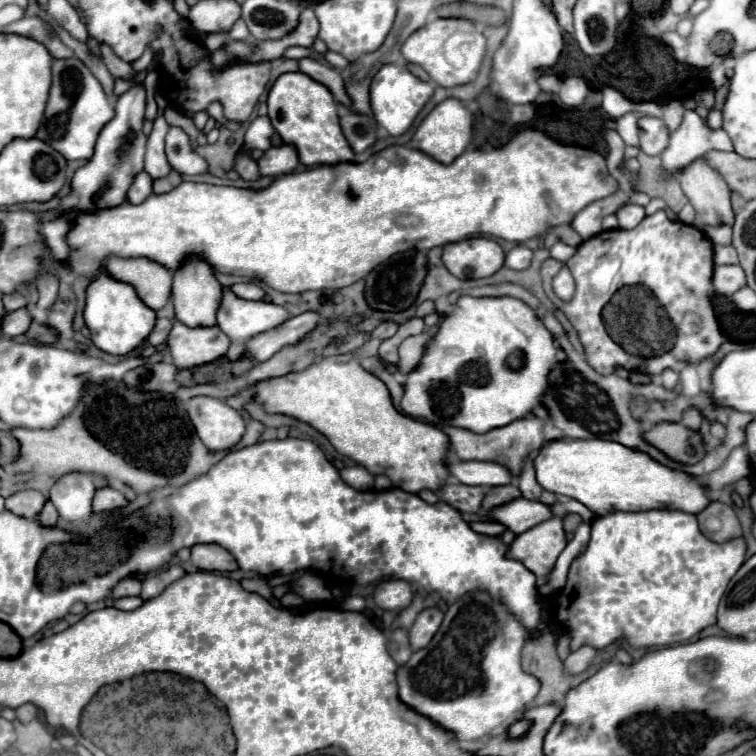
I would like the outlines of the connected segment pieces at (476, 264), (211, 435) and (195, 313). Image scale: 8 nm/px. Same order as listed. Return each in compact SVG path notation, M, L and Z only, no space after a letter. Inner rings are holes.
M466 238L446 244L442 260L456 278L486 278L504 264L504 252L490 238Z
M194 396L186 404L196 434L208 450L230 450L244 434L244 420L224 400Z
M192 254L188 256L178 270L174 270L174 282L172 282L172 302L174 302L174 310L176 310L176 320L180 320L186 326L214 326L216 324L216 310L220 304L220 296L222 296L222 286L214 276L212 266Z

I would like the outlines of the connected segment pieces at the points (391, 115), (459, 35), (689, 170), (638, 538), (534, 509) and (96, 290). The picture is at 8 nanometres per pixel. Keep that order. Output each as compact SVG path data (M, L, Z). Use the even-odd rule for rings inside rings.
M384 64L376 72L370 84L370 106L372 106L378 126L386 128L388 134L392 136L404 134L414 122L414 118L418 116L418 112L422 110L422 106L430 100L432 92L434 92L434 84L418 80L414 74L408 72L408 68L398 66L398 64Z
M436 18L418 28L402 44L402 56L408 62L420 64L438 86L460 86L476 80L486 52L486 38L480 28L464 18Z
M696 158L690 166L676 174L682 184L684 194L696 210L694 226L702 228L706 224L732 224L730 190L724 178L706 162L706 158Z
M656 510L656 512L612 512L608 516L598 516L592 522L592 538L590 544L586 548L584 554L580 554L568 572L568 582L560 594L558 606L556 606L556 618L560 624L564 624L570 632L572 632L572 650L576 650L582 644L590 644L594 648L604 648L610 642L618 640L618 638L628 638L628 642L636 648L662 648L662 646L670 646L674 642L680 642L680 638L690 638L696 636L702 628L710 626L716 622L716 608L720 602L720 596L724 596L728 580L736 574L736 568L740 568L740 564L744 562L744 554L746 554L746 542L742 538L734 538L730 542L724 544L716 544L712 540L708 540L704 534L700 534L698 522L694 514L686 514L686 512L668 512L668 510Z
M516 498L508 504L502 504L500 508L490 510L490 520L500 522L506 526L506 530L520 534L526 532L528 528L552 518L552 506L544 504L540 500L526 500L526 498Z
M100 272L86 288L84 322L92 332L92 342L100 350L122 356L140 346L142 340L152 332L156 324L156 314L136 296L136 290L130 284L108 276L108 272Z

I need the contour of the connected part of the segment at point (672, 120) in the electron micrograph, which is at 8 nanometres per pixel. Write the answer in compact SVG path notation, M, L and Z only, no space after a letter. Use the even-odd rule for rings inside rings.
M672 100L672 102L664 104L664 114L662 114L662 120L666 122L666 126L668 126L668 130L670 130L670 132L674 132L674 130L680 126L682 116L684 116L684 106L682 106L680 102Z

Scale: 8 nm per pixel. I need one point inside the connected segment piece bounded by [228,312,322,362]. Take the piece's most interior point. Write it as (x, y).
(262, 347)

